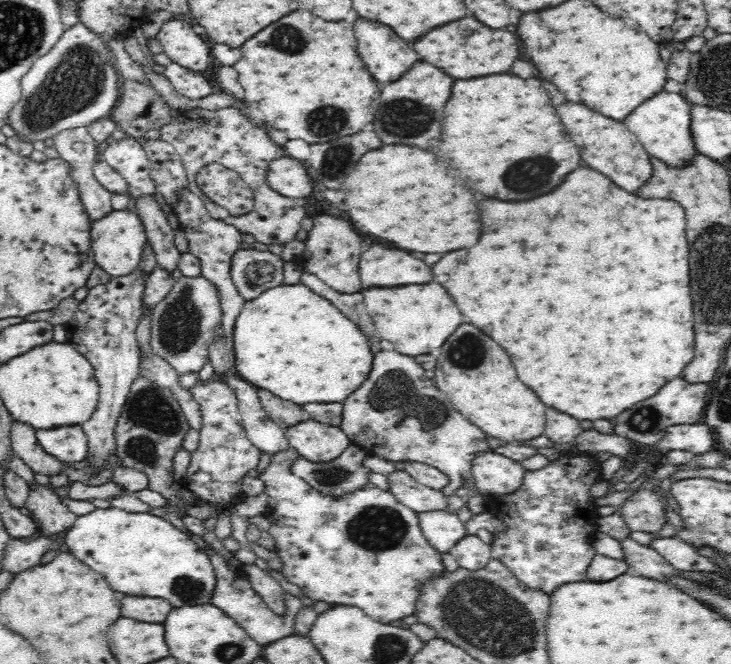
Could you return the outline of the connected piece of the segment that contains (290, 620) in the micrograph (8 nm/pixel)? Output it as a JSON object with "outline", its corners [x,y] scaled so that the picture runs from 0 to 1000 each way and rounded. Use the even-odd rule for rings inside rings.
{"outline":[[[271,815],[271,821],[274,828],[285,839],[294,864],[295,886],[293,886],[290,901],[287,901],[290,913],[295,913],[298,919],[304,919],[317,934],[323,934],[323,940],[328,940],[356,973],[372,970],[375,964],[380,964],[402,952],[405,928],[408,928],[408,922],[416,914],[408,899],[402,899],[394,893],[389,895],[391,925],[386,928],[375,925],[358,907],[356,898],[350,895],[342,872],[337,867],[335,858],[320,849],[319,831],[298,831],[293,822],[275,815]]]}

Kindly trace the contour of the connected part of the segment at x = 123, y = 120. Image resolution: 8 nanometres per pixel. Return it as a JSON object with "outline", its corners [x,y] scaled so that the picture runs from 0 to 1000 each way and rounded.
{"outline":[[[166,122],[163,146],[148,178],[153,179],[172,206],[196,212],[202,197],[213,197],[231,179],[233,161],[211,137],[208,130],[192,130],[185,123]]]}

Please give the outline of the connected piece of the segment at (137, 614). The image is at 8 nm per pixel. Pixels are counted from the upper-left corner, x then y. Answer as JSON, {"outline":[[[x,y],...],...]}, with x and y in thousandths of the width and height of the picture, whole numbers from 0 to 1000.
{"outline":[[[178,898],[167,901],[167,928],[186,934],[213,934],[224,940],[235,916],[238,913],[230,904],[219,901],[178,901]]]}

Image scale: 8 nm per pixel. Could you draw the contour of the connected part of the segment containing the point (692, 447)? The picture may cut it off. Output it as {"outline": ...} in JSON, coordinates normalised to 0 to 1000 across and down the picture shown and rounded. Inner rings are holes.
{"outline":[[[966,637],[926,639],[911,646],[911,657],[897,676],[907,682],[917,678],[938,678],[947,685],[958,685],[974,678],[977,669],[977,648]]]}

